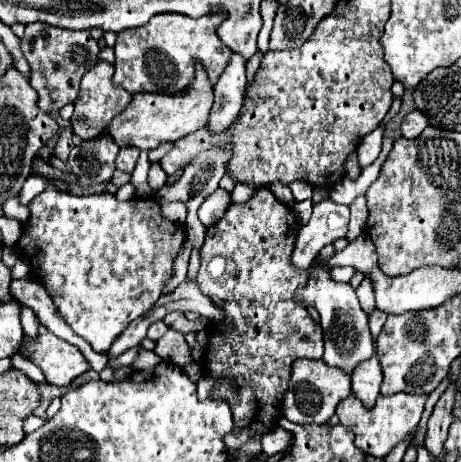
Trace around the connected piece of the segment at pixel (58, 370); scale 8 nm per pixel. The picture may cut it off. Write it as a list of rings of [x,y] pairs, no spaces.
[[[41,322],[35,338],[23,336],[17,354],[39,366],[45,374],[45,380],[55,386],[67,386],[89,368],[89,362],[83,358],[77,346],[57,338]]]

